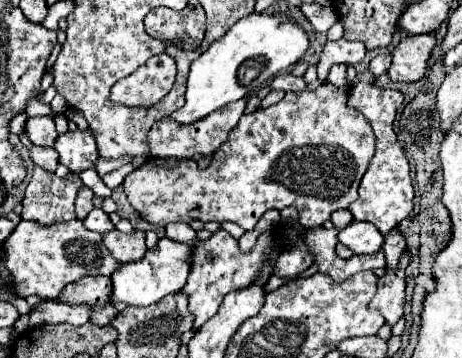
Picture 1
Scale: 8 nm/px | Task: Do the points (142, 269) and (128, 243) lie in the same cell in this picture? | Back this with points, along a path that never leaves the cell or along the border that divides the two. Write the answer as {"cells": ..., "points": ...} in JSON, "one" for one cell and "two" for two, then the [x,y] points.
{"cells":"two","points":[[120,263],[127,263],[130,261],[140,260],[145,255],[145,252],[148,250]]}

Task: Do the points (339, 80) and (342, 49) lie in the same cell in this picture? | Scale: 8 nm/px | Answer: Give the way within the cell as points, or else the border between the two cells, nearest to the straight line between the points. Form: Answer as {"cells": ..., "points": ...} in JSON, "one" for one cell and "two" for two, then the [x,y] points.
{"cells":"two","points":[[327,81],[329,70],[331,70],[333,66],[336,66],[337,64],[346,64],[348,66]]}

